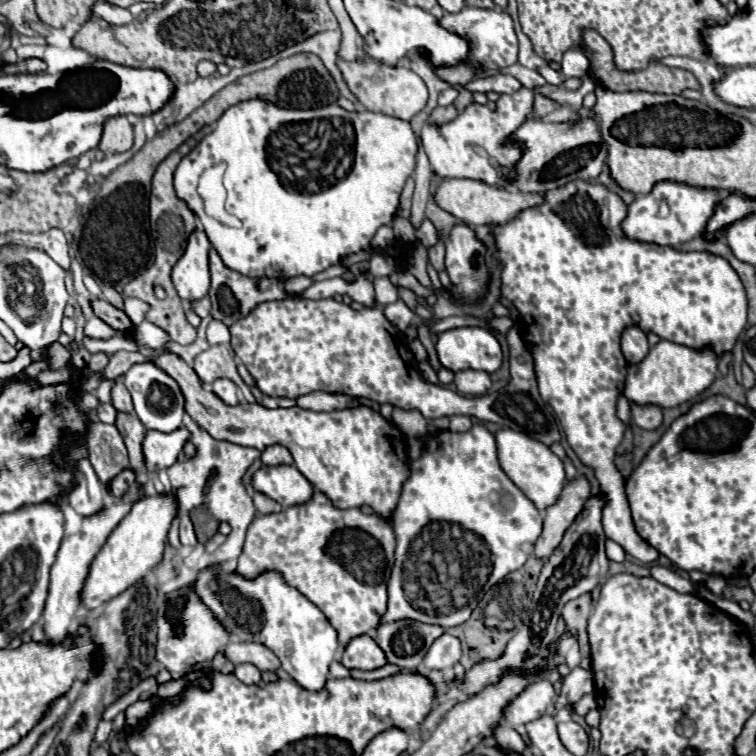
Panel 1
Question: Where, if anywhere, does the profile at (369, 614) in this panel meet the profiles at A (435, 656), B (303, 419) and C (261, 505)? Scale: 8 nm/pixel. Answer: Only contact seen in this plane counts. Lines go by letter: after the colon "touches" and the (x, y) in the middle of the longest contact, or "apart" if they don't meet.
A: apart
B: touches (333, 504)
C: touches (269, 513)

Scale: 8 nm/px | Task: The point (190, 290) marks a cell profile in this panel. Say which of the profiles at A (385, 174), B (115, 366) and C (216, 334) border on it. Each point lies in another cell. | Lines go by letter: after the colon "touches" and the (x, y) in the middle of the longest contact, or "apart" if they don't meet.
A: touches (205, 234)
B: apart
C: apart

